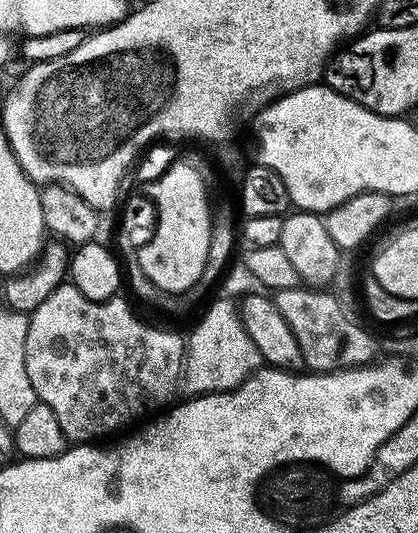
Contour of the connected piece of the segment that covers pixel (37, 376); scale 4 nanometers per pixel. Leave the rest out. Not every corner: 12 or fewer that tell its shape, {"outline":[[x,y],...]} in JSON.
{"outline":[[63,282],[26,378],[70,442],[177,399],[185,337]]}

